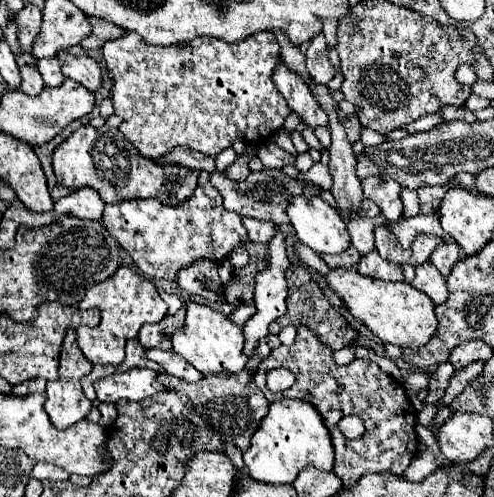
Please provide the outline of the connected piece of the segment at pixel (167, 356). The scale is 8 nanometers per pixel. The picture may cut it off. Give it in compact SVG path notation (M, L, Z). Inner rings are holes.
M147 349L147 359L149 361L155 361L163 367L163 371L183 379L183 381L199 381L201 379L201 373L193 367L193 365L187 365L187 361L183 361L183 357L179 357L173 349L171 351L161 351L161 349Z

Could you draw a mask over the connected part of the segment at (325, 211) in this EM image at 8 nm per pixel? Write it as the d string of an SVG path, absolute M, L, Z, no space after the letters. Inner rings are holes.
M293 197L287 215L299 241L317 253L343 253L351 245L347 225L341 215L321 197L307 203L305 197Z

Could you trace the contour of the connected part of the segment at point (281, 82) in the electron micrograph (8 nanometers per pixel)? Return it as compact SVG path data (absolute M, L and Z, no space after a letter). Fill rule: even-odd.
M279 63L279 67L273 73L273 83L277 91L285 97L289 109L297 113L309 129L327 125L327 113L319 107L309 87L303 83L303 79L297 73L289 71L283 63Z

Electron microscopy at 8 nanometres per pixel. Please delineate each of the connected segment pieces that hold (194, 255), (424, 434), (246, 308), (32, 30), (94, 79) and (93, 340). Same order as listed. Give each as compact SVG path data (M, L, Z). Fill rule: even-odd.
M201 171L195 195L177 207L163 205L159 199L123 201L105 205L101 223L131 255L145 277L167 281L177 281L177 271L199 259L221 263L241 241L247 239L247 229L243 227L241 217L223 207L223 197L211 185L207 171Z
M417 425L417 437L419 441L423 441L425 451L419 453L413 463L409 465L409 469L403 473L409 481L423 481L429 473L433 473L435 469L443 467L443 465L453 465L453 461L447 461L447 457L443 457L439 453L437 447L437 437L423 425Z
M239 305L239 309L229 317L233 323L237 323L237 325L245 325L247 323L247 319L251 317L255 313L255 307L253 305Z
M27 3L25 9L15 15L15 23L17 23L17 31L19 31L17 65L35 65L37 59L31 53L31 43L39 35L39 29L41 29L39 7Z
M79 45L69 47L69 51L61 51L57 55L57 59L63 67L65 77L71 77L73 81L85 85L93 93L97 93L101 89L103 73L101 73L99 65L91 57L87 57Z
M119 267L115 275L103 283L93 285L79 301L79 309L95 305L101 311L101 323L93 329L77 327L77 345L93 365L119 365L125 359L125 341L135 339L141 325L159 323L167 315L167 305L159 297L155 285L129 267Z

